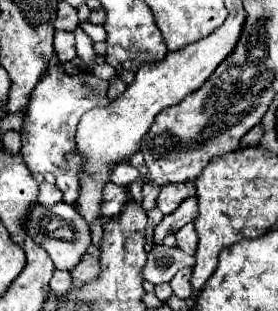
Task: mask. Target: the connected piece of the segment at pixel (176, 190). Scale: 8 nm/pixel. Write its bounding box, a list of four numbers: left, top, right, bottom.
[158,184,192,214]

